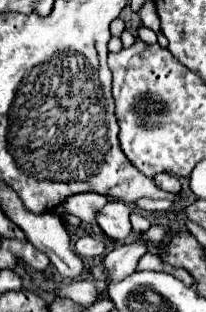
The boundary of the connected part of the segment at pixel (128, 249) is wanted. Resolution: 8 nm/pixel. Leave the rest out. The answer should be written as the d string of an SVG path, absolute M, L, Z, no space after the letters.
M140 240L120 244L112 252L108 252L102 260L108 284L124 280L126 276L130 276L136 270L136 262L140 260L142 254L146 254L146 244Z

